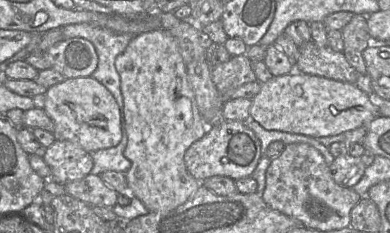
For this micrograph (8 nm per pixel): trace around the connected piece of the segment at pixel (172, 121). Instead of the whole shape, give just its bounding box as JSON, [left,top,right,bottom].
[115,29,208,212]

